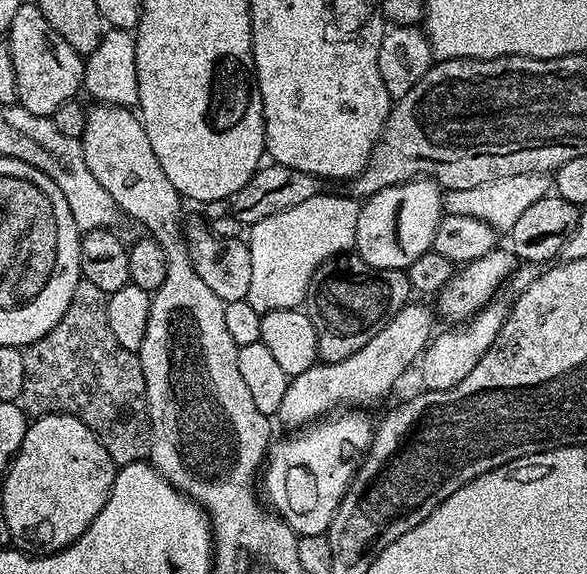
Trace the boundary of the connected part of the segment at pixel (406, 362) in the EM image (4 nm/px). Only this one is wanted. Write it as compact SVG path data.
M404 305L389 323L385 323L385 327L381 327L381 331L377 331L377 335L373 335L373 339L369 339L369 343L365 343L365 347L361 347L361 351L353 351L349 359L317 363L309 367L309 371L301 371L301 375L290 378L285 399L281 399L277 421L290 427L306 427L340 407L371 407L367 405L377 404L398 383L399 376L422 357L436 328L435 321L437 317L432 306L430 309L427 305Z

